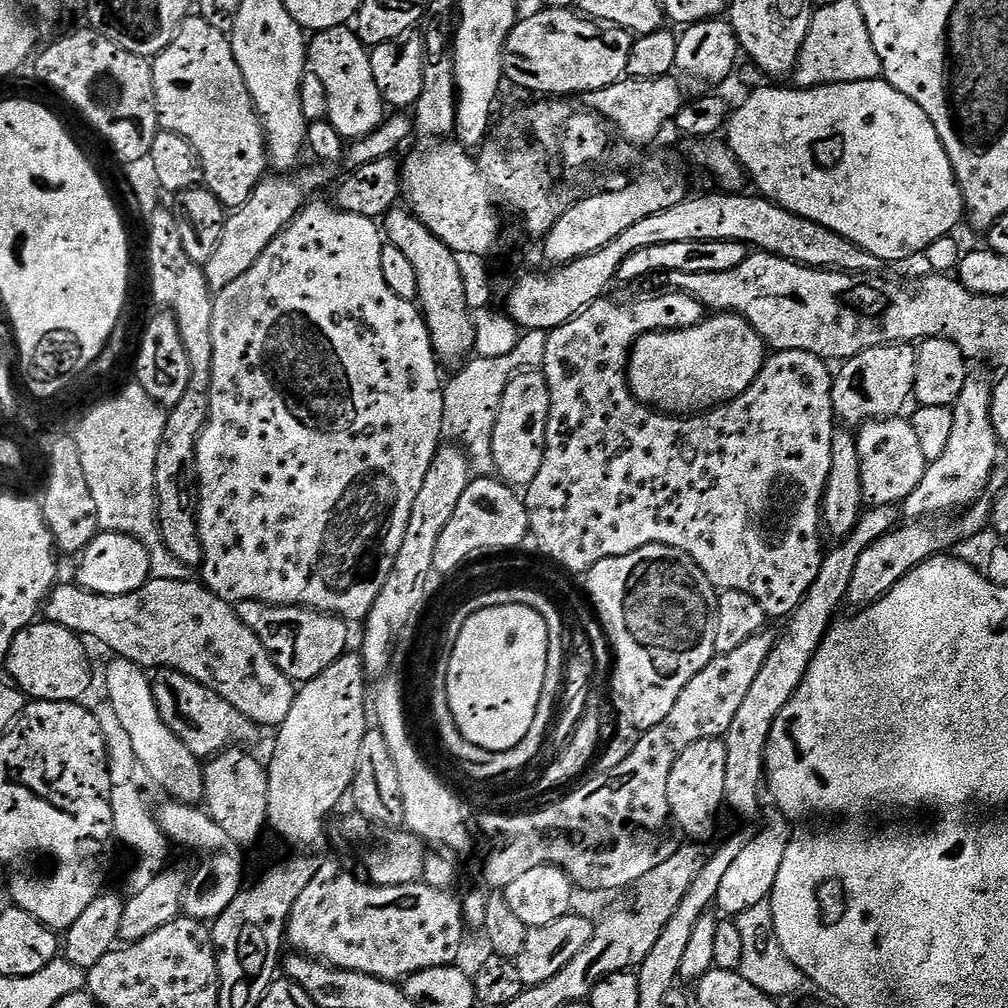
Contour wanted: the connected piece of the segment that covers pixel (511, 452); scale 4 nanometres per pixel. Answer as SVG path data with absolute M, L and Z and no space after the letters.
M525 370L516 373L502 394L498 422L494 426L494 472L505 484L517 489L527 489L538 478L546 454L546 426L550 418L550 390L543 371Z

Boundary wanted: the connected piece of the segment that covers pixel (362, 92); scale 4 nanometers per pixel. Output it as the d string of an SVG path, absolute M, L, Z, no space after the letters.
M351 27L331 28L315 33L308 40L308 68L326 85L326 102L328 103L327 123L338 130L338 134L345 142L363 140L369 136L378 125L386 119L386 105L384 96L378 90L378 82L374 82L372 73L372 57L369 49L361 42L359 36Z

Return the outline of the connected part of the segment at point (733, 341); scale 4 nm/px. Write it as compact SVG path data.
M734 312L709 315L701 324L674 328L671 332L647 332L638 336L628 357L628 387L641 404L661 413L687 418L728 404L742 395L758 378L766 359L764 339Z

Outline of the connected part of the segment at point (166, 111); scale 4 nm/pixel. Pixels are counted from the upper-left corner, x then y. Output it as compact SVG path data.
M199 14L189 15L188 19L180 27L180 32L174 38L174 42L170 46L166 46L166 50L162 50L160 55L152 60L152 73L154 74L156 113L160 115L160 128L166 132L182 134L182 138L186 138L186 142L190 142L190 146L194 146L194 150L198 150L198 158L202 158L204 184L206 188L213 192L211 195L215 199L221 200L225 209L235 210L240 208L242 202L246 202L246 198L250 198L254 186L258 186L258 182L264 179L269 171L270 161L268 158L268 141L264 137L264 125L261 124L254 102L246 90L246 82L242 78L242 70L238 70L238 62L234 58L231 39L225 33L214 30L214 26L210 26L210 22L206 22Z

